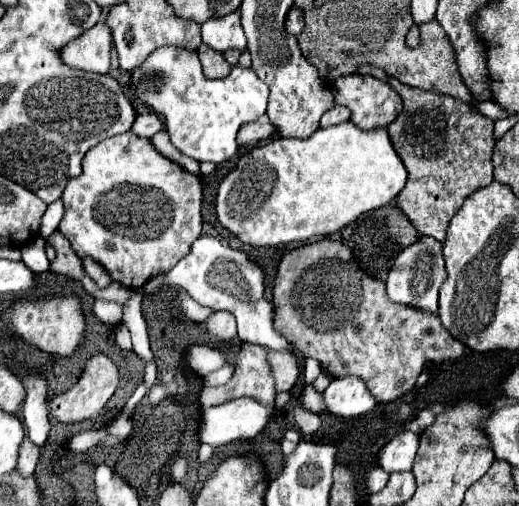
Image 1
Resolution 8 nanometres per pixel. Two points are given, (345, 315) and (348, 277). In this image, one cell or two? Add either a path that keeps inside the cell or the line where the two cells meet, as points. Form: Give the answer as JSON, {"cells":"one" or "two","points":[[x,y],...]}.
{"cells":"one","points":[[340,296]]}

